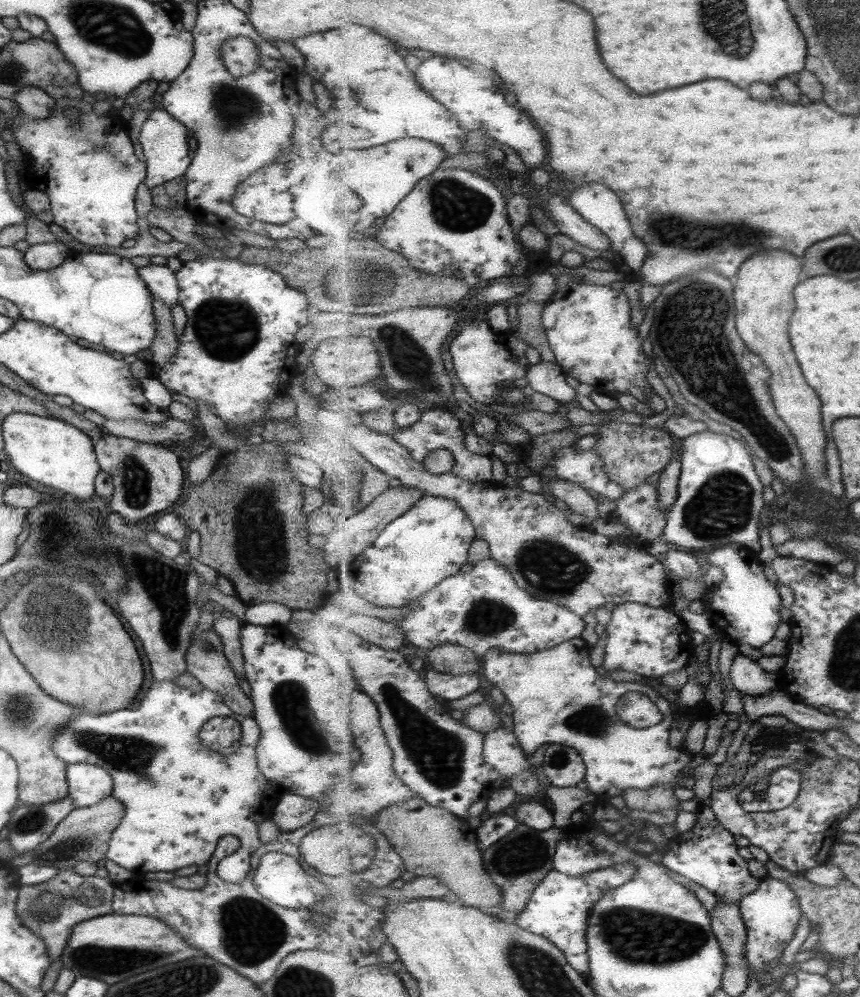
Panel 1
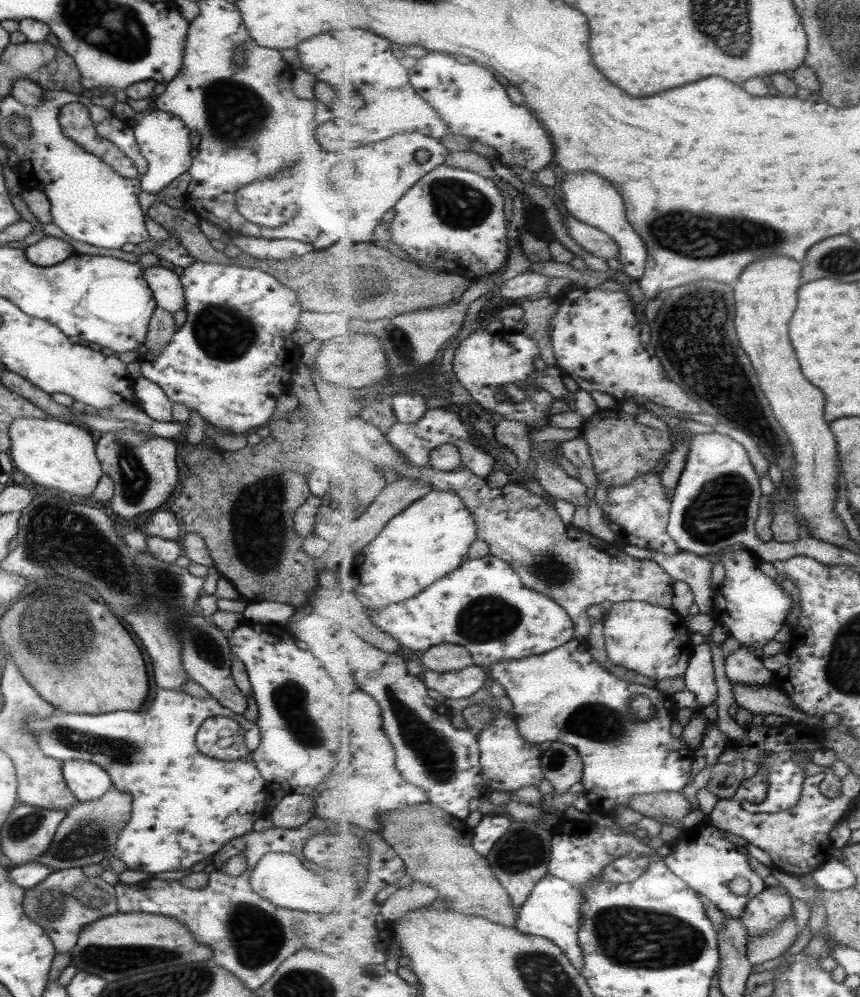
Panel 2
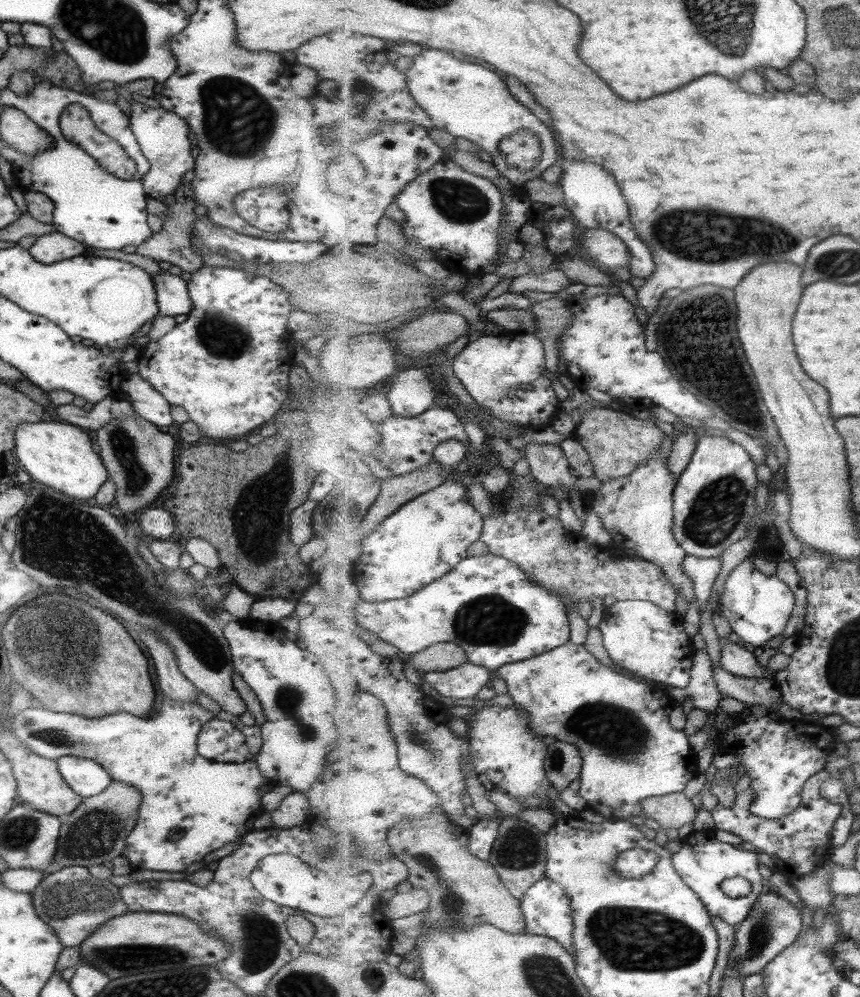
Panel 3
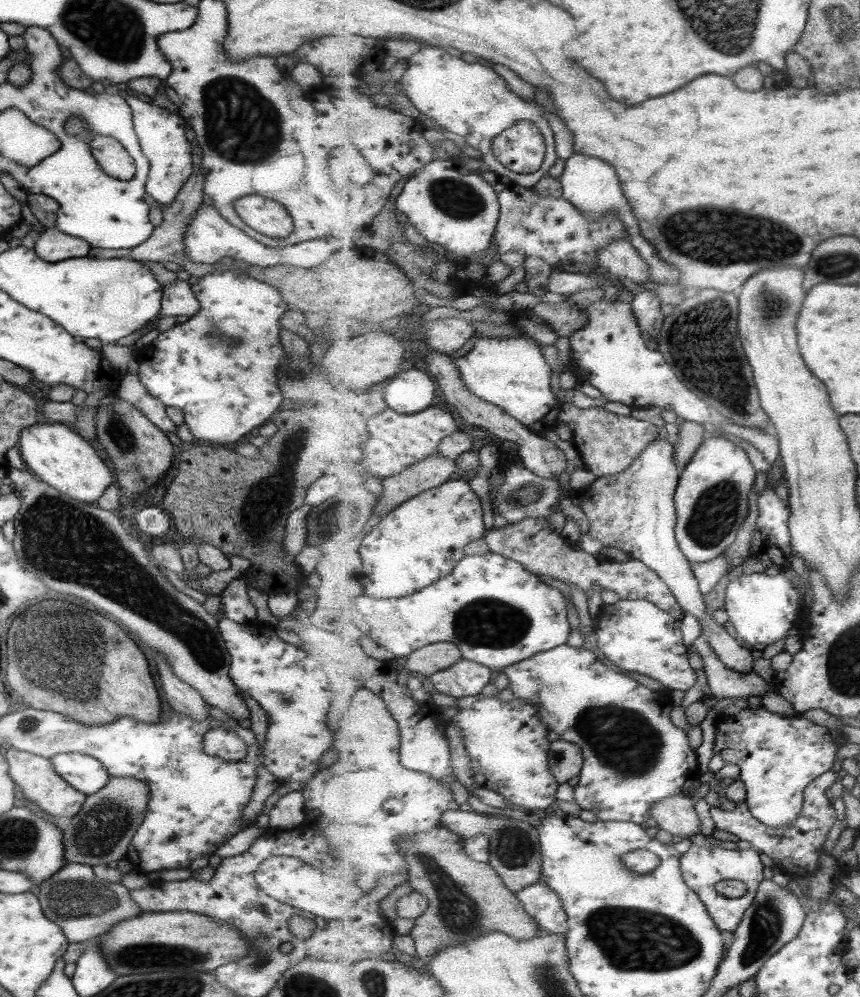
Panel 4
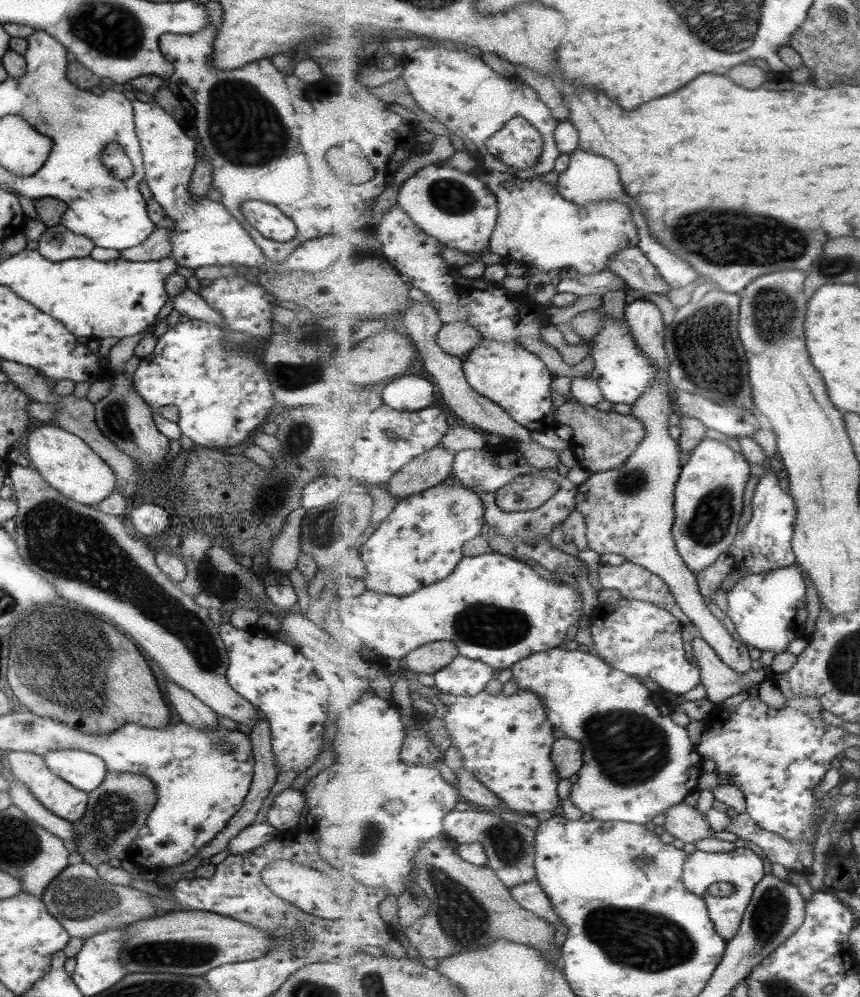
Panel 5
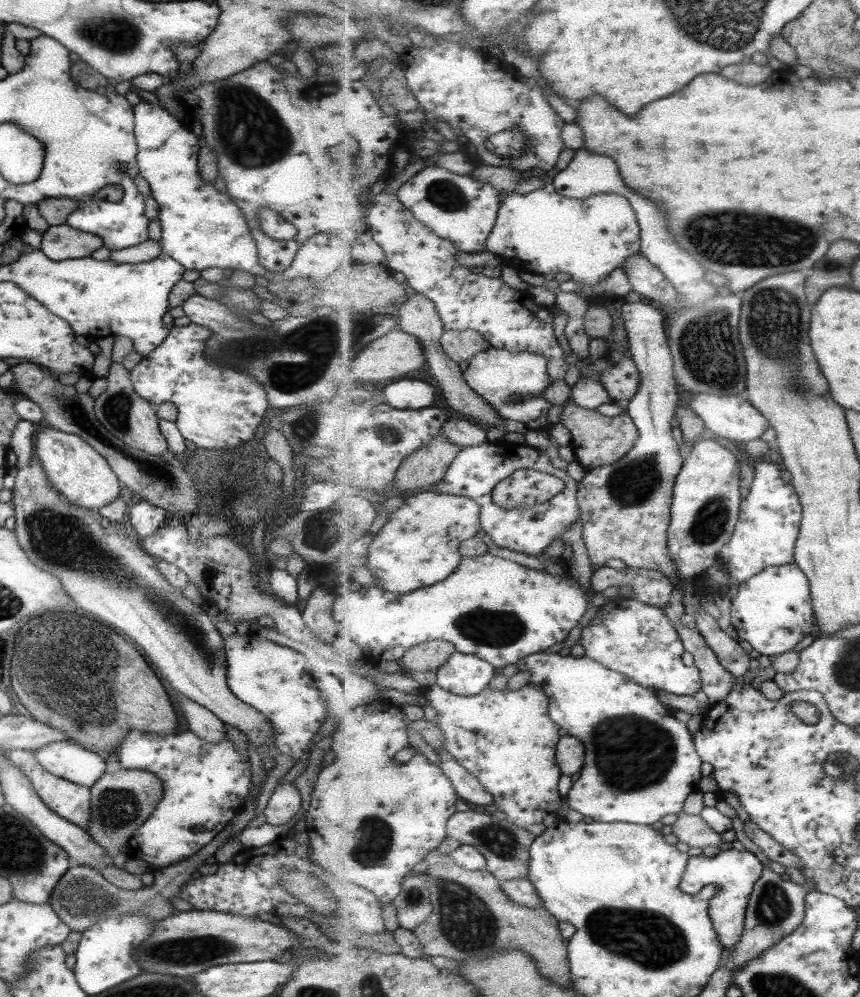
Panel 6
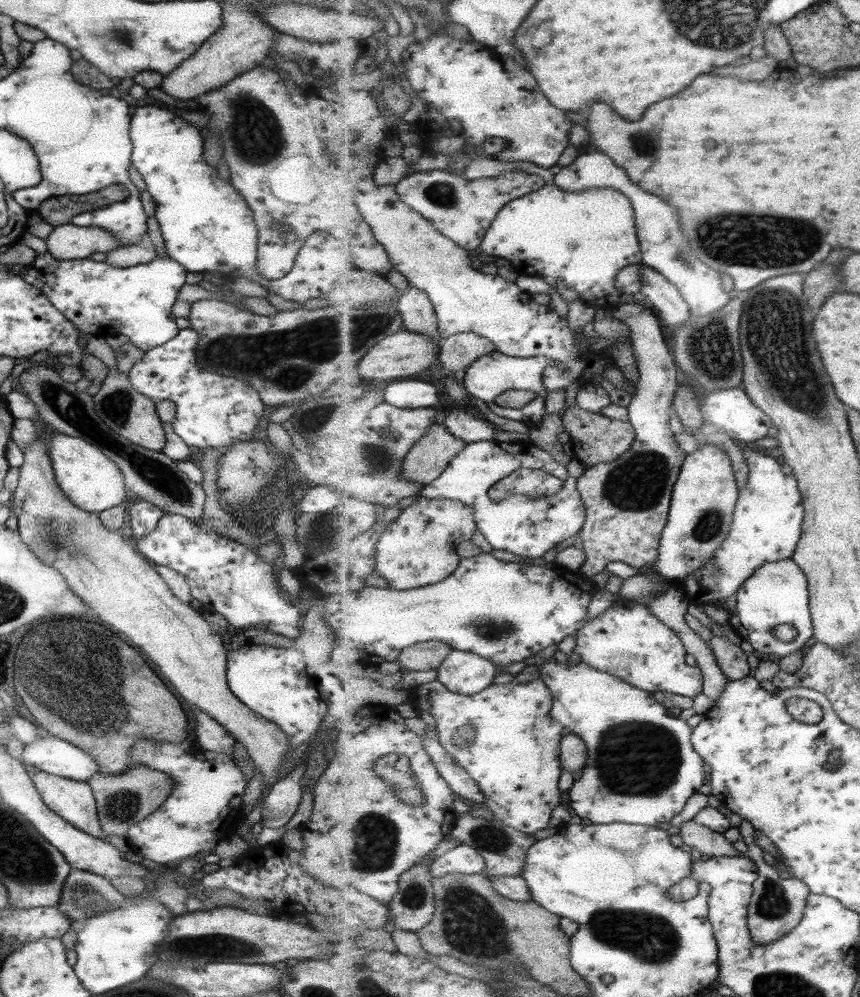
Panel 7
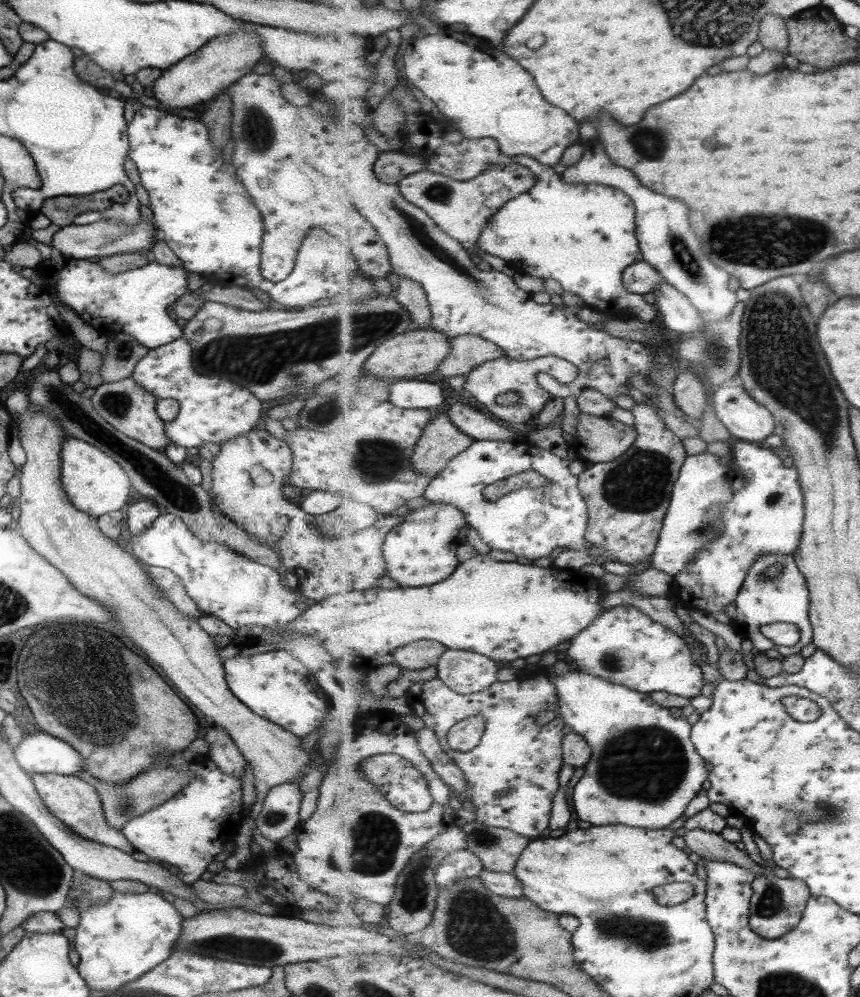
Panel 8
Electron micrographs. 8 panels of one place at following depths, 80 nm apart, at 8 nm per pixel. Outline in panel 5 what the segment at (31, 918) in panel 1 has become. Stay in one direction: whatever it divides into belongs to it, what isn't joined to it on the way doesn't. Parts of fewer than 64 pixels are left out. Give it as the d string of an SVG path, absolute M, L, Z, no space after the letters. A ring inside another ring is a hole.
M83 861L78 864L68 865L60 874L57 874L57 876L55 876L55 878L53 878L53 880L51 880L51 882L43 889L43 892L40 894L40 900L45 906L45 911L47 911L51 917L55 917L57 919L57 922L65 929L65 932L67 932L70 938L81 938L85 940L98 932L105 932L106 930L113 930L114 928L124 928L124 926L126 927L132 922L153 918L153 916L161 916L164 912L157 911L157 909L155 909L155 905L151 904L150 896L150 894L133 889L130 886L119 886L104 882L96 874L96 871L89 864L86 864Z

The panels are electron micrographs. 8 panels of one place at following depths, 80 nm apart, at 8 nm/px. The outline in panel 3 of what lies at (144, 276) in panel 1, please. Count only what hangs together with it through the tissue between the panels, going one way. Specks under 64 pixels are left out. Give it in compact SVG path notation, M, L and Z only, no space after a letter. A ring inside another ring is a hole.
M168 271L151 275L155 289L158 313L165 316L187 314L191 310L191 301L187 287L179 275L171 275Z

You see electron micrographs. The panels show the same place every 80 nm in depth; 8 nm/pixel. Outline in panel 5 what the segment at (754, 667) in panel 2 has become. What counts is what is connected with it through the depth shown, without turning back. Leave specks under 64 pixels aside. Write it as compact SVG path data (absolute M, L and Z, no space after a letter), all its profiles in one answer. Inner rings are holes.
M640 296L625 307L627 324L631 327L636 345L647 355L647 360L659 370L649 391L632 406L631 414L645 426L645 439L631 458L613 470L591 473L588 480L578 486L577 511L586 522L588 546L599 554L620 554L629 562L639 563L658 574L670 586L675 600L690 618L696 634L710 644L711 648L735 672L745 674L751 670L751 656L747 644L736 634L727 632L723 622L707 608L698 583L697 575L687 566L679 554L674 539L676 521L674 495L680 474L681 451L679 442L669 436L669 416L678 413L671 401L669 389L671 362L665 350L665 320L657 306Z

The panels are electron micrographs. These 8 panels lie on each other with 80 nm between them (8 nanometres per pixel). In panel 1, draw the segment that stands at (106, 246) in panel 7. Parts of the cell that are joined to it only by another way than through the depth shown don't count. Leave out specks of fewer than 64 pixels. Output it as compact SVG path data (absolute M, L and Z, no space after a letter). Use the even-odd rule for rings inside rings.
M45 242L41 244L32 244L22 253L23 262L31 270L50 270L59 266L71 249L67 248L63 243Z

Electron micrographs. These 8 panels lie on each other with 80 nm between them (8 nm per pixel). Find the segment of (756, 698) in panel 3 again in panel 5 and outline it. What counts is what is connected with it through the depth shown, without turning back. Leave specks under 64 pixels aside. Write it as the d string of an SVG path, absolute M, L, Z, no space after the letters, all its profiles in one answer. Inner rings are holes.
M698 634L691 640L693 655L702 674L702 684L706 689L706 697L715 704L721 705L723 700L739 694L740 690L748 690L768 678L765 668L773 663L774 652L762 650L758 661L762 663L758 669L751 669L745 674L735 672Z

